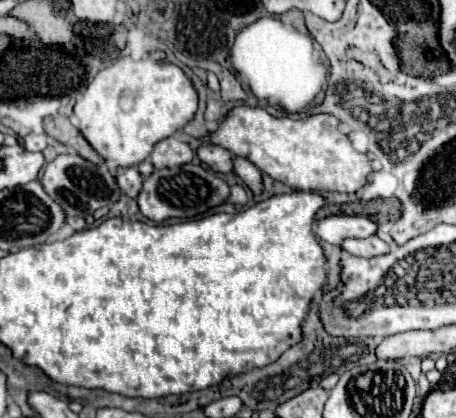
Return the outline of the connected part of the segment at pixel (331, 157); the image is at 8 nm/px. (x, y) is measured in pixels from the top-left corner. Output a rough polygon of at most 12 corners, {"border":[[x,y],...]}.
{"border":[[236,106],[210,134],[304,192],[360,190],[374,172],[330,114]]}

